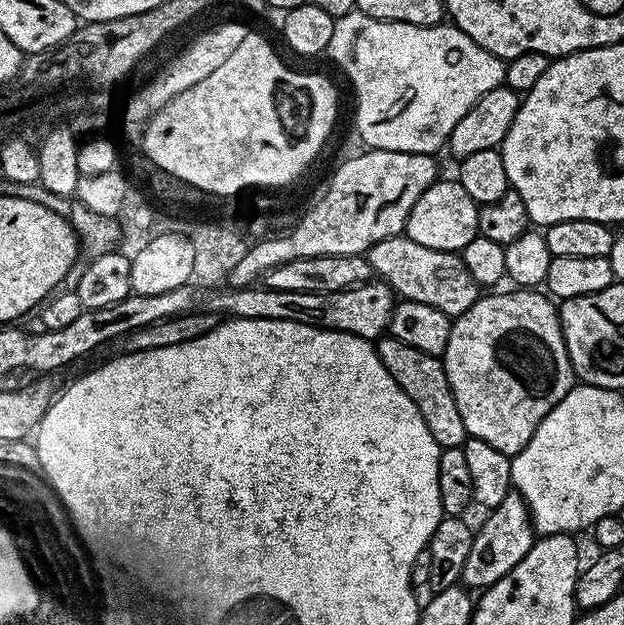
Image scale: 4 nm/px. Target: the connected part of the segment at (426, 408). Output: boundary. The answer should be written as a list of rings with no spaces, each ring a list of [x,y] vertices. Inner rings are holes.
[[[393,336],[377,339],[376,349],[384,368],[400,384],[400,388],[416,404],[420,416],[424,416],[424,424],[432,432],[436,444],[443,448],[462,446],[468,435],[464,428],[464,420],[460,416],[460,408],[456,408],[456,400],[452,396],[452,388],[448,384],[448,376],[442,367],[441,358],[433,358],[428,352],[420,352],[420,348],[412,348],[412,344],[404,344],[404,340]]]

